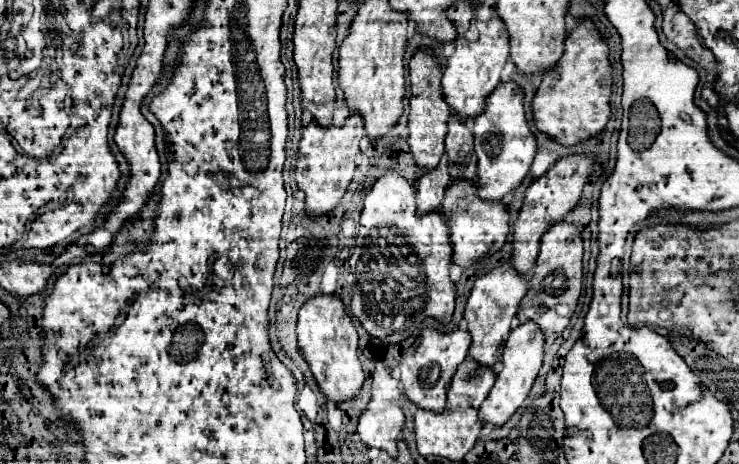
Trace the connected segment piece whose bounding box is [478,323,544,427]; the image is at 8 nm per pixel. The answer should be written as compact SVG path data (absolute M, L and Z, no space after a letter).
M536 323L518 325L510 333L510 337L508 337L508 341L504 343L504 349L502 349L502 371L498 373L496 383L490 389L490 395L486 397L486 401L482 403L482 407L478 411L480 421L484 425L492 423L496 427L502 427L518 411L518 407L528 397L528 393L532 389L532 383L534 383L534 379L536 379L536 375L540 371L542 349L544 349L544 333L536 327Z

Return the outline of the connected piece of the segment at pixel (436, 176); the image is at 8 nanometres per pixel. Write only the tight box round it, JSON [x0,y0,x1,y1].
[416,155,450,215]

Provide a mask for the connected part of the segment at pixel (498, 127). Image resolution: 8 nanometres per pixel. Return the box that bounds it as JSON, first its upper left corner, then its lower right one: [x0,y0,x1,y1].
[474,83,536,201]

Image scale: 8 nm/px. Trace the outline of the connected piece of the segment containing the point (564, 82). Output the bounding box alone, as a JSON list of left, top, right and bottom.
[532,19,612,147]

